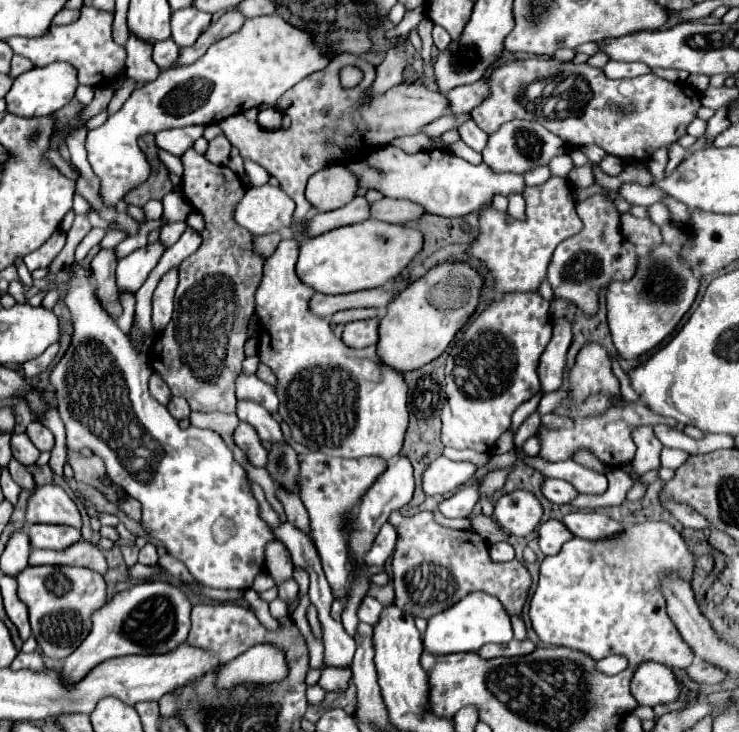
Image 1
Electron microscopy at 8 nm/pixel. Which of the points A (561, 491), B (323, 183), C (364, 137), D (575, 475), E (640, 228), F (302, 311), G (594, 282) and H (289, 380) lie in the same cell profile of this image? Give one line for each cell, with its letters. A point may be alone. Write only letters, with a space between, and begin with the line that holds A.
A
B
C
D
E
F H
G

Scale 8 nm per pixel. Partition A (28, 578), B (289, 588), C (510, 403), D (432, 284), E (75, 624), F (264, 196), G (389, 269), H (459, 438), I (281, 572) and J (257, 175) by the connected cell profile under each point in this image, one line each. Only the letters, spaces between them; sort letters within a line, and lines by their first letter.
A E
B
C H
D
F
G
I
J

